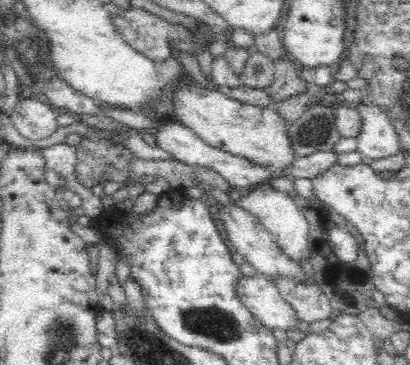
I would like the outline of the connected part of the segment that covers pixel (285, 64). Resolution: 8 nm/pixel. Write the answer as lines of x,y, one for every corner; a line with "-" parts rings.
284,57
275,66
275,79
266,88
266,94
270,102
277,103
308,92
307,86
300,78
300,68
289,57

